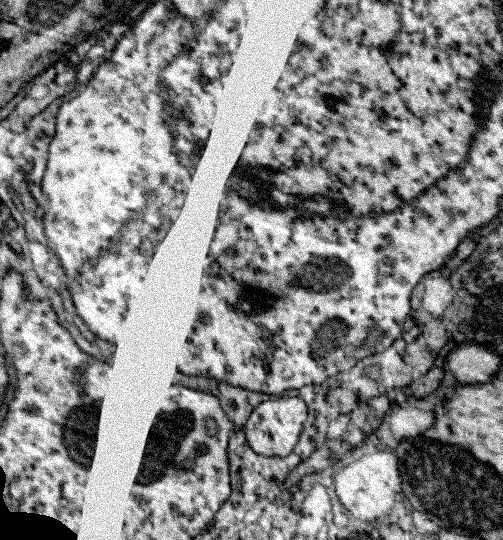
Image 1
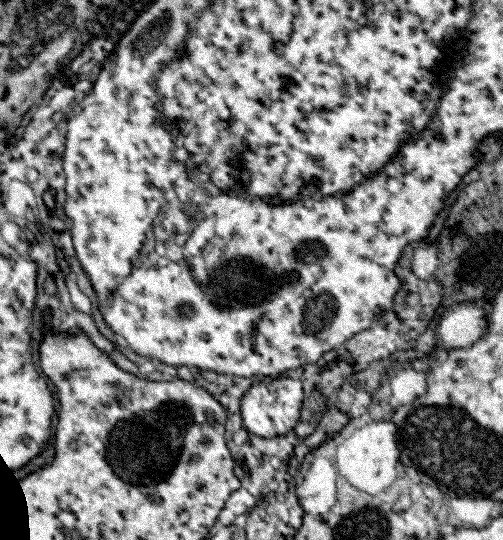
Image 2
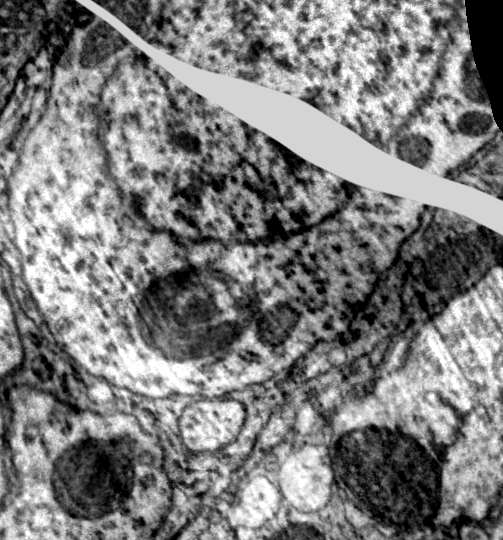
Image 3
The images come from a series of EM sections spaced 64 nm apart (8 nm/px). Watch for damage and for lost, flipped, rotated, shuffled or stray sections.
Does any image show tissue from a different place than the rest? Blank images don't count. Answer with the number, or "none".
none

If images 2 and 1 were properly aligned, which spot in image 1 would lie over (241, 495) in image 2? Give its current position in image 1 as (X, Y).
(230, 505)

